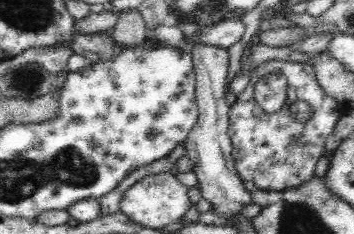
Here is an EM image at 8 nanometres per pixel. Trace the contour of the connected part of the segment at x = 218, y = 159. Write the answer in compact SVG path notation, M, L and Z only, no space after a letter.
M194 45L192 53L196 73L195 99L199 110L198 120L194 128L186 136L183 146L185 153L194 163L193 172L198 178L197 184L204 200L215 205L217 216L232 215L240 211L244 205L251 203L251 195L243 188L234 167L232 144L229 131L229 110L225 94L227 92L227 74L229 69L229 53L227 49L212 48L212 45Z

